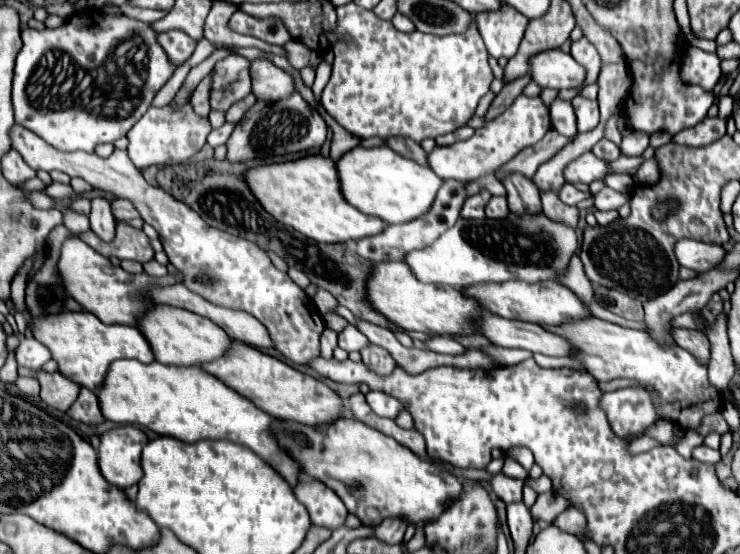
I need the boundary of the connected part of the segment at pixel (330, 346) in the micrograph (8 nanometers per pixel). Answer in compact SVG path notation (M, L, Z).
M326 328L324 332L322 332L322 338L320 338L320 344L322 344L322 358L332 358L332 354L334 354L334 350L338 348L338 334L336 332L332 332L330 328Z

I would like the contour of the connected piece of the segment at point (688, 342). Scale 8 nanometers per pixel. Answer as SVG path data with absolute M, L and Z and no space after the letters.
M676 328L674 340L678 346L682 346L692 356L696 356L700 362L704 362L704 366L708 366L708 362L710 362L710 340L706 338L706 334L698 332L698 330Z

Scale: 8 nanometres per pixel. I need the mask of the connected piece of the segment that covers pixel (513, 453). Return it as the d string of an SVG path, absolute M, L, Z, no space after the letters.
M512 448L508 454L510 454L510 458L514 458L516 462L520 462L526 470L530 470L532 464L534 464L534 456L532 456L532 452L530 452L528 448Z

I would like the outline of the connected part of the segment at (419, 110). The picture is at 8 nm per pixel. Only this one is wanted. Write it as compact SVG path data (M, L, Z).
M354 2L338 6L338 34L342 36L344 42L340 42L338 46L334 46L334 64L332 64L332 76L322 92L322 106L326 108L326 112L350 134L354 134L356 138L370 138L370 136L380 136L380 138L392 138L392 136L406 136L412 140L422 142L424 138L436 138L448 132L458 130L460 126L464 126L472 116L474 110L478 106L478 100L490 90L490 82L492 82L492 70L488 66L488 50L484 48L482 36L476 32L476 24L470 26L468 32L464 34L450 34L450 36L434 36L434 34L424 34L424 32L400 32L392 26L392 22L388 20L380 20L378 16L374 16L372 10L364 10L360 6L356 6Z

